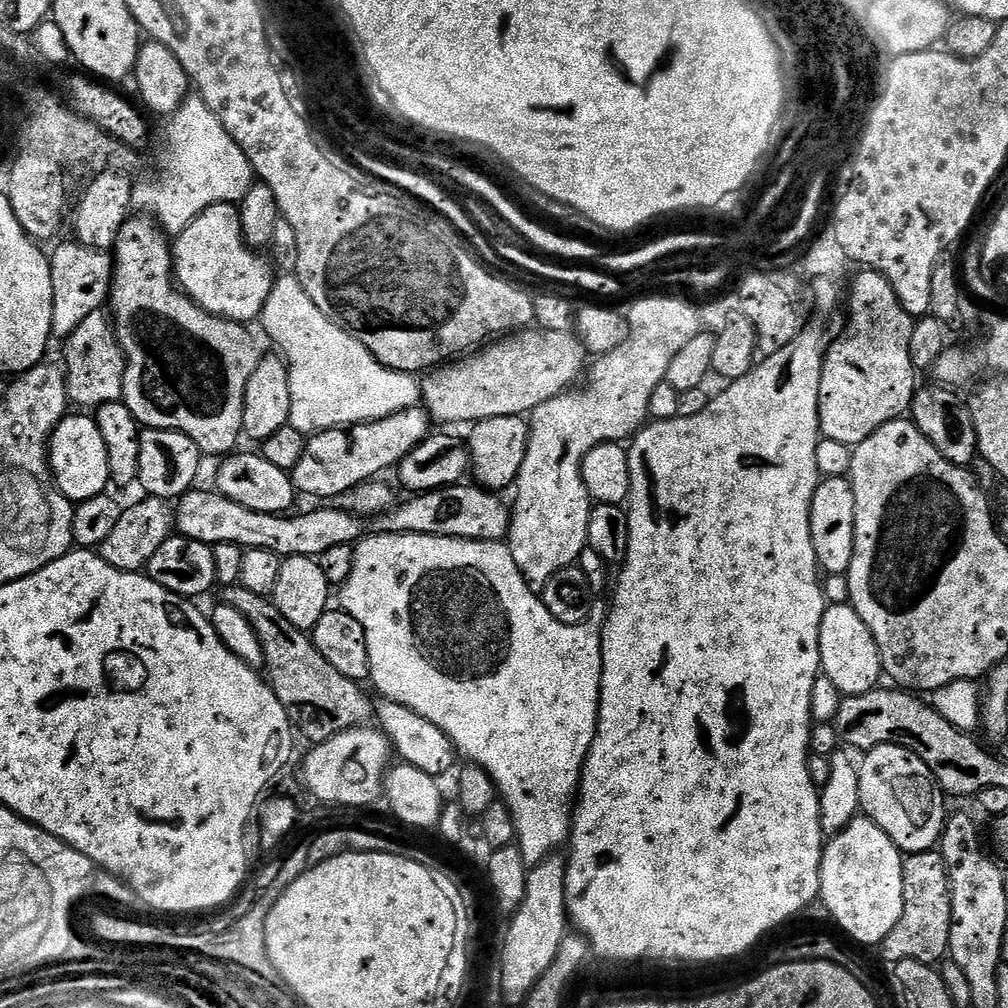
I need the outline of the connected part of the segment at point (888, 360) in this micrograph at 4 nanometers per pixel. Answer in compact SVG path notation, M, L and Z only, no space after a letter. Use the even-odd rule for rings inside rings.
M863 270L852 280L852 301L848 304L848 325L844 328L844 333L840 337L833 339L828 345L828 350L824 354L824 365L822 366L822 382L820 383L820 435L825 440L833 440L834 442L846 442L853 446L860 444L866 438L870 438L870 434L874 434L874 430L878 430L882 426L886 426L886 422L901 419L911 409L912 399L918 387L917 369L913 368L910 362L910 334L912 333L912 325L914 318L910 314L906 314L906 310L902 310L902 306L898 302L898 296L894 294L894 290L890 286L890 282L886 282L886 278L880 272L871 270Z

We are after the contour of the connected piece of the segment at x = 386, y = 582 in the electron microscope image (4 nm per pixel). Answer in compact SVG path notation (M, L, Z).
M368 534L355 545L355 549L354 570L350 570L350 578L346 583L339 585L338 588L338 592L340 592L339 607L354 618L358 618L358 622L362 622L362 630L366 630L366 650L370 650L370 670L368 671L370 684L373 684L373 686L377 688L375 691L379 693L379 695L390 698L394 702L402 702L402 706L410 706L410 710L414 710L414 714L422 714L422 718L427 718L428 721L434 722L434 726L438 726L438 730L442 730L452 739L452 745L467 763L476 764L482 770L486 770L492 775L492 780L496 783L499 799L510 810L510 814L514 818L516 844L519 847L525 864L531 866L542 862L547 856L553 855L557 850L560 850L563 844L565 847L565 845L569 843L572 830L572 818L574 815L574 797L577 795L580 787L580 776L584 773L584 763L590 754L590 746L596 737L598 682L602 678L602 642L598 639L597 625L595 628L592 622L585 622L583 624L563 624L562 622L558 622L558 618L554 618L554 614L550 614L550 610L546 610L543 599L528 585L526 578L522 578L518 566L514 566L514 558L510 554L507 543L498 540L459 540L458 538L427 536L426 534L402 534L401 536Z

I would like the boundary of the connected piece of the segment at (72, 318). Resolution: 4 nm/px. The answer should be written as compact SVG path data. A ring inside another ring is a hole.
M72 240L60 245L55 252L53 250L49 260L51 286L54 288L52 335L55 339L65 340L87 316L107 303L111 291L114 260L109 253L84 248Z

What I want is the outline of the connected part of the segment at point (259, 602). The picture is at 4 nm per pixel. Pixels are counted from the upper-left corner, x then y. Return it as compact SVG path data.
M240 583L223 589L222 595L223 604L234 606L234 610L254 626L254 634L258 634L258 642L262 642L266 679L299 735L301 732L312 740L308 742L317 745L346 730L367 725L373 719L373 697L367 696L357 681L338 674L338 670L318 654L311 635L303 628L290 626L282 610L278 610L269 597L254 594L254 590L246 590Z

